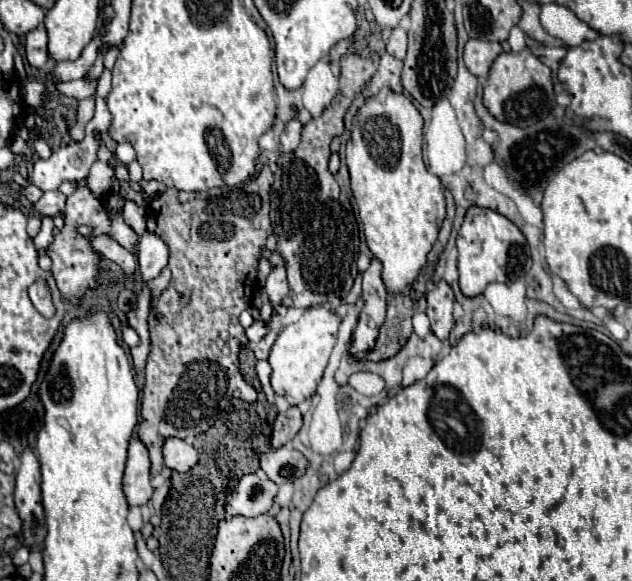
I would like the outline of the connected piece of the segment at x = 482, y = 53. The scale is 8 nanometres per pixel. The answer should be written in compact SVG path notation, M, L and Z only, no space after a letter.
M470 38L464 46L464 64L474 76L488 76L488 70L500 52L502 46L498 42Z

